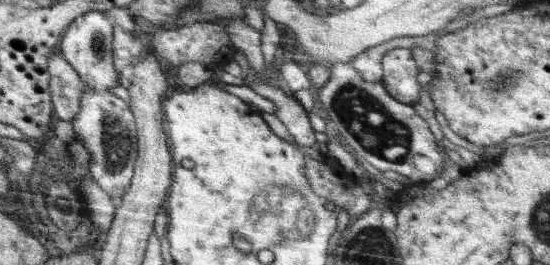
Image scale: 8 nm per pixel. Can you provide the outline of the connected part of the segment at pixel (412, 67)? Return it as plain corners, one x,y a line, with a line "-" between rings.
407,48
389,50
381,62
383,83
386,92
392,98
407,105
413,105
420,98
418,84
418,64

